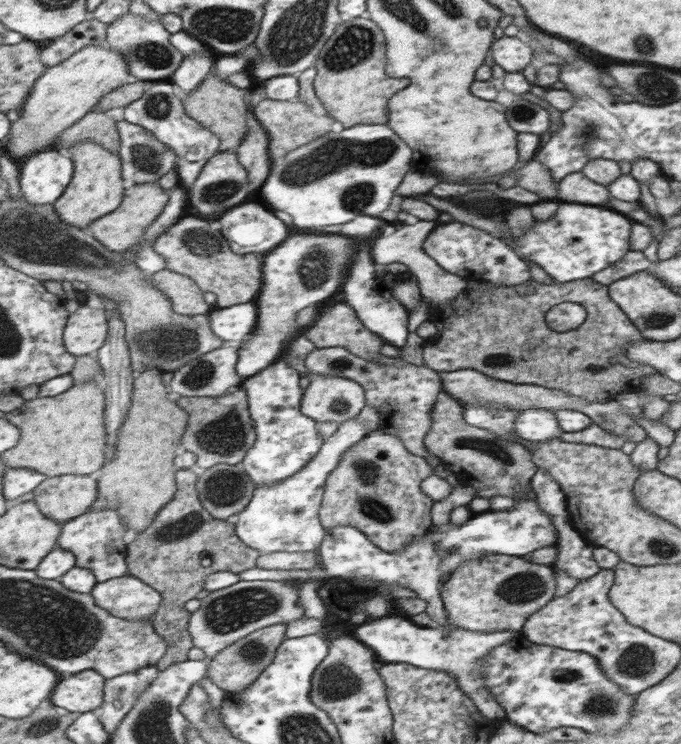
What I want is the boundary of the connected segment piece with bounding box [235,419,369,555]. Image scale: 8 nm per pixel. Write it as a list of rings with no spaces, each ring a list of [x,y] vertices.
[[[347,420],[339,425],[334,434],[326,437],[319,452],[298,473],[285,478],[279,484],[256,487],[250,503],[235,519],[238,534],[244,544],[258,550],[262,555],[319,549],[325,534],[319,520],[319,511],[326,477],[337,467],[341,454],[368,433],[369,426],[364,421]]]

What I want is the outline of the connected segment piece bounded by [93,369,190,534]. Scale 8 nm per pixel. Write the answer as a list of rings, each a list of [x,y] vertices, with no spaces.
[[[149,369],[136,380],[132,416],[126,420],[122,430],[116,460],[108,462],[99,475],[99,501],[93,507],[93,511],[117,511],[122,515],[124,525],[137,534],[149,530],[156,517],[179,492],[179,468],[174,460],[184,447],[183,438],[190,422],[190,413],[178,401],[168,398],[168,385],[164,385],[161,378],[156,378],[160,372],[164,371]]]

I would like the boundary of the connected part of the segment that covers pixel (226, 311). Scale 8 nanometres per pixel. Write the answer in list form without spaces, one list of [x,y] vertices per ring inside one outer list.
[[[252,302],[216,310],[211,316],[214,332],[228,342],[244,342],[256,324],[256,306]]]

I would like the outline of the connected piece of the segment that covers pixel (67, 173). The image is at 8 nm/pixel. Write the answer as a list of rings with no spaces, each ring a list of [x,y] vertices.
[[[58,148],[34,155],[22,165],[23,196],[32,204],[54,205],[75,178],[75,160]]]

